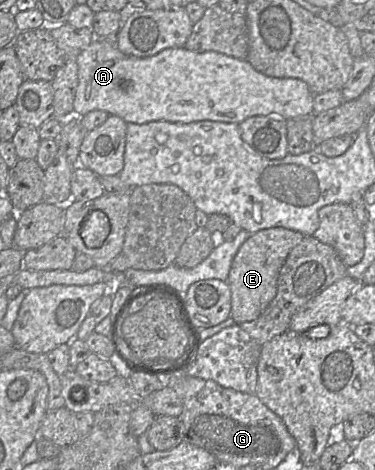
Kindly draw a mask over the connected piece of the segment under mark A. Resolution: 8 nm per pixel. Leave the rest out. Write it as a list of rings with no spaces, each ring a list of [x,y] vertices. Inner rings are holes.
[[[96,38],[75,60],[78,85],[73,111],[76,116],[103,110],[135,124],[204,120],[239,124],[252,116],[276,115],[289,119],[313,115],[314,94],[303,80],[266,76],[246,60],[214,51],[194,52],[174,47],[139,58],[122,53],[108,39]]]

